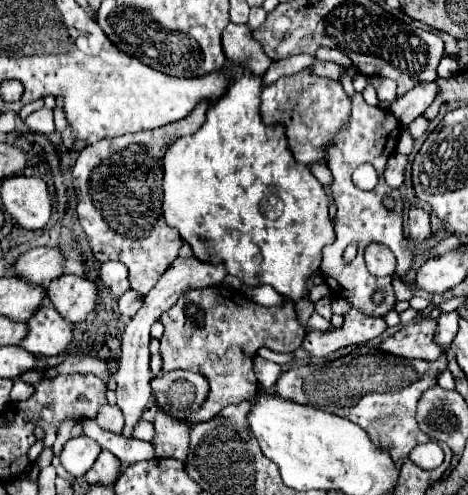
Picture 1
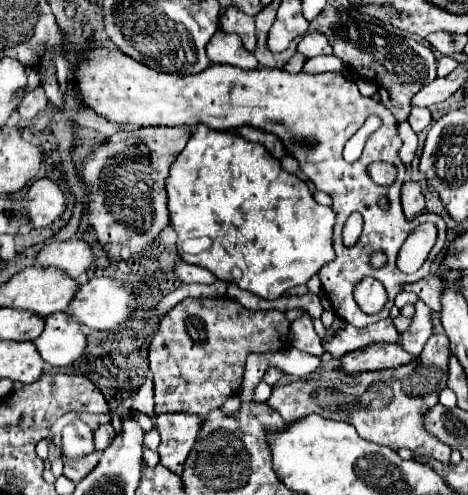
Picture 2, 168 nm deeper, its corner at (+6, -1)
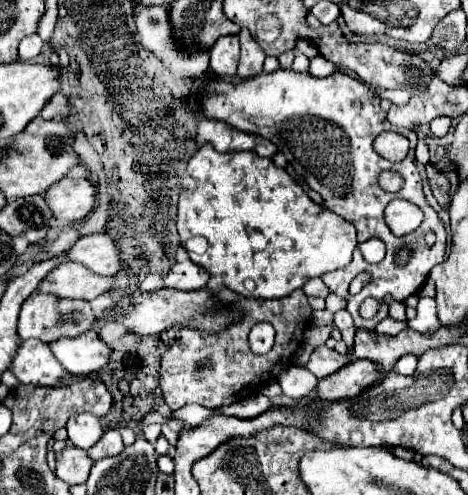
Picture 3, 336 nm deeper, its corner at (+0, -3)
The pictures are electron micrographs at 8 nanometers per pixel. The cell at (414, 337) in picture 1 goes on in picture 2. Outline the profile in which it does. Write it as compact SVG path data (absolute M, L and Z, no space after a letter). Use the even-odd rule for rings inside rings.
M376 343L358 351L344 355L340 365L342 373L362 373L362 371L382 371L394 369L408 361L414 361L410 353L404 351L400 343Z

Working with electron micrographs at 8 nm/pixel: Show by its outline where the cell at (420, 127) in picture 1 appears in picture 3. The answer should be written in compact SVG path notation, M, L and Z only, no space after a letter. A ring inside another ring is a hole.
M436 117L436 119L430 121L430 131L434 135L444 135L444 133L448 133L450 125L452 125L452 119L450 117Z

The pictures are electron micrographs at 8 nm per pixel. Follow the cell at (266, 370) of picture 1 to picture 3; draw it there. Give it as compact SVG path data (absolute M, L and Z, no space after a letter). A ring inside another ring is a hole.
M288 367L286 371L280 373L280 377L276 379L278 385L282 387L282 393L290 399L302 399L306 395L310 395L310 391L316 387L318 379L304 367Z

